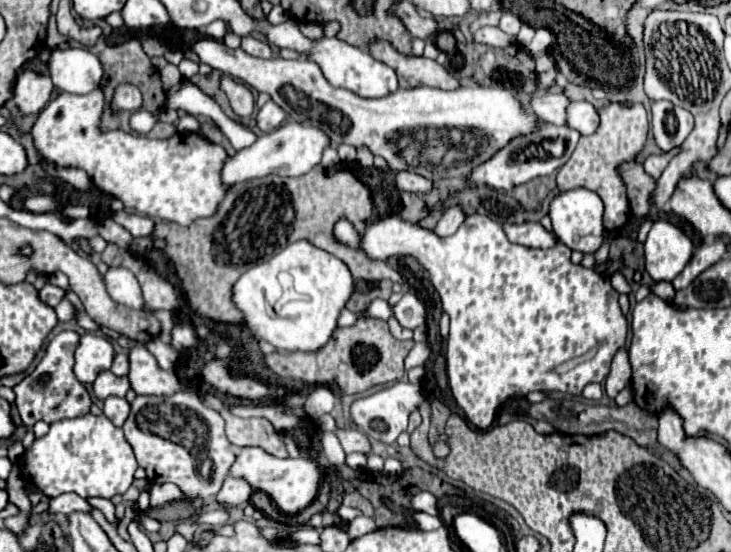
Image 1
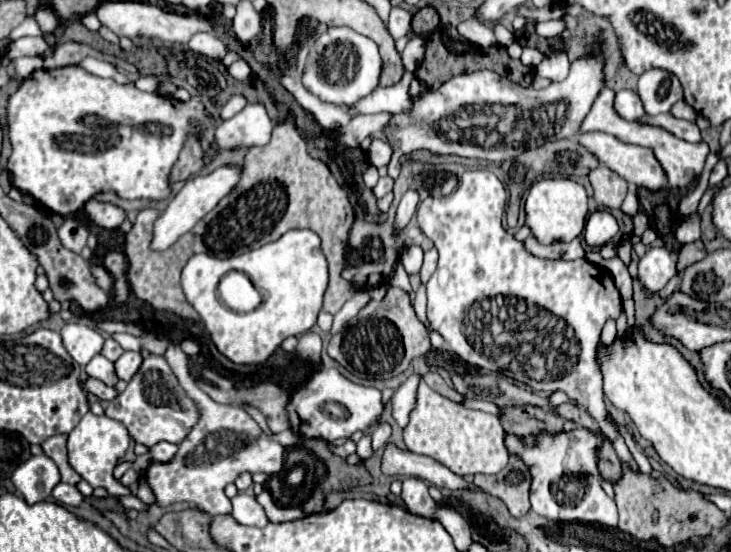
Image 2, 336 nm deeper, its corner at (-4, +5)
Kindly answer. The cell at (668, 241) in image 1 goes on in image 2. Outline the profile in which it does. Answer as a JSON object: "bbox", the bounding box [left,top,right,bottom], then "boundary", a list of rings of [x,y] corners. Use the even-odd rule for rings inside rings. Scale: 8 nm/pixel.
{"bbox":[638,247,678,293],"boundary":[[[652,247],[640,259],[638,273],[640,273],[642,285],[648,291],[658,293],[678,273],[678,269],[676,269],[676,261],[672,259],[666,247]]]}

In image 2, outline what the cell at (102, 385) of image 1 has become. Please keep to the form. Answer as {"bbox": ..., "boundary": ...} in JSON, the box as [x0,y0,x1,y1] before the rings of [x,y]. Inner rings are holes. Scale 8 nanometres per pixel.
{"bbox":[86,355,118,385],"boundary":[[[96,355],[88,365],[86,365],[86,373],[88,377],[94,377],[106,385],[116,385],[118,383],[118,375],[114,371],[114,363],[108,361],[104,355]]]}

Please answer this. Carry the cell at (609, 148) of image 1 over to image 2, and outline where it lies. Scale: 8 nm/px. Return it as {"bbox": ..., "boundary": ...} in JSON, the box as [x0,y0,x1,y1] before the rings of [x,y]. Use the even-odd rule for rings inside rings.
{"bbox":[588,165,628,209],"boundary":[[[604,165],[594,169],[588,177],[590,177],[592,189],[594,189],[594,201],[606,209],[620,209],[620,205],[626,197],[628,183]]]}

